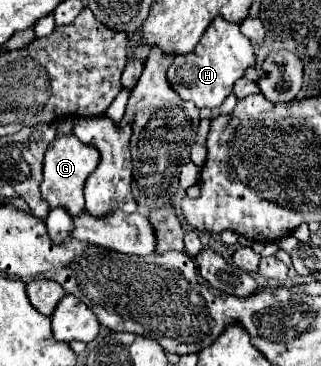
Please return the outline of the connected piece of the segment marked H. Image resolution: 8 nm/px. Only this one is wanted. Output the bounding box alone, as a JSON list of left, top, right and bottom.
[167,18,255,108]

